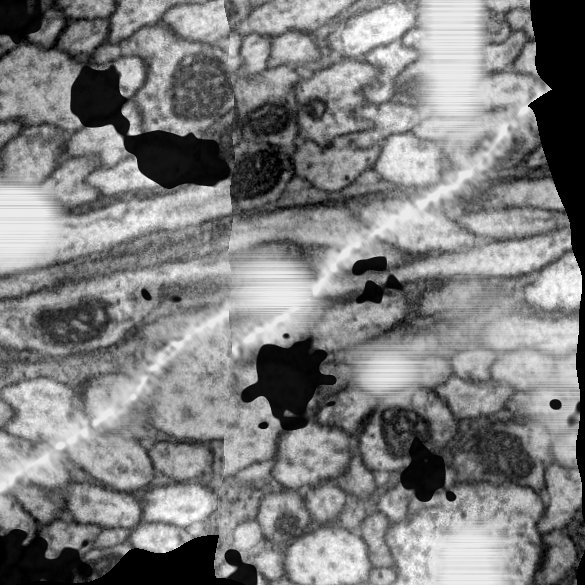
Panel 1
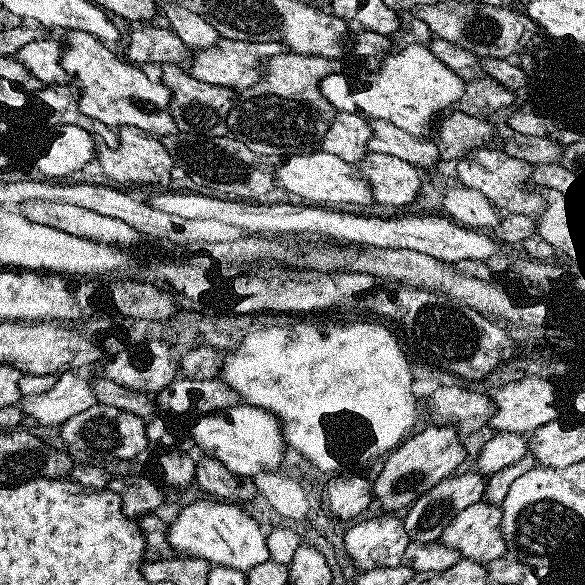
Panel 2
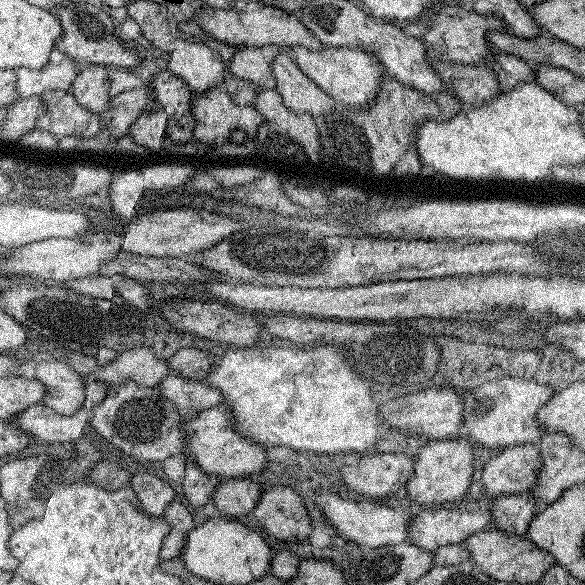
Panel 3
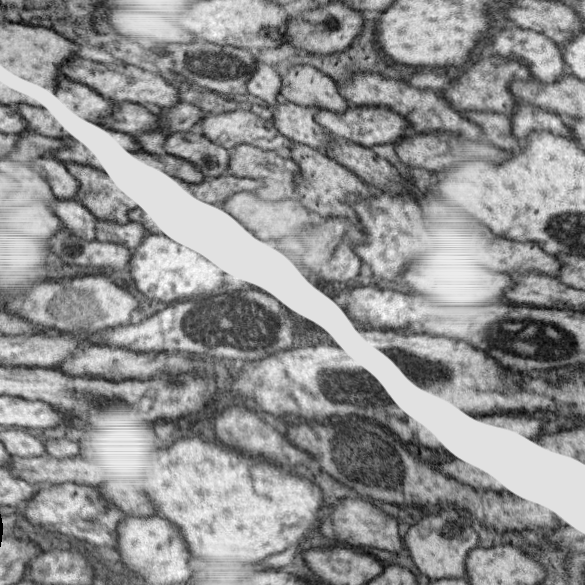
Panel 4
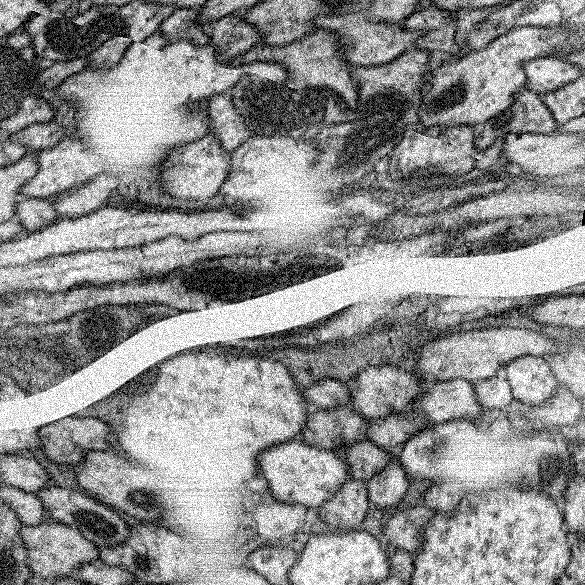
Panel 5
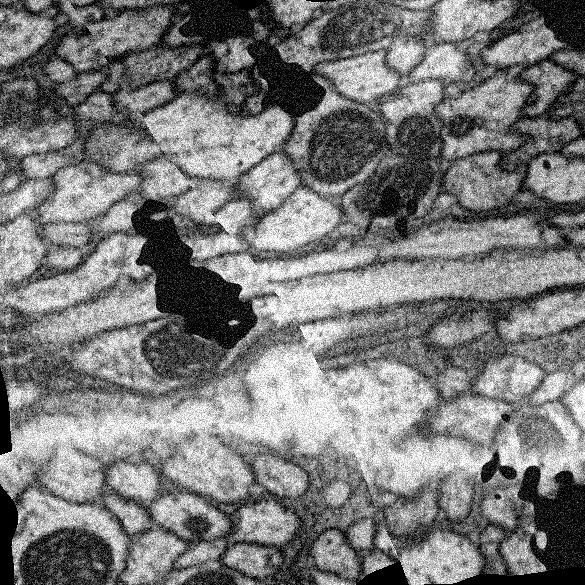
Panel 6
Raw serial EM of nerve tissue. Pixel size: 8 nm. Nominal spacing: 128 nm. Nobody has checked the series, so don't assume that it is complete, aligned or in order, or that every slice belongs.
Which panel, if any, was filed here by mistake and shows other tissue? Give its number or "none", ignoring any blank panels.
none

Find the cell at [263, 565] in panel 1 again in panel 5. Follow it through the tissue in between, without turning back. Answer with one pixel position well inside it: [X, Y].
[273, 563]

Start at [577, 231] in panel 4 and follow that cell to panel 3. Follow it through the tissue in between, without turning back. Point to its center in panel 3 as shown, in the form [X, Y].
[516, 139]

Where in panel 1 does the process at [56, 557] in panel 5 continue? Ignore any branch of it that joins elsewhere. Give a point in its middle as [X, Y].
[57, 544]

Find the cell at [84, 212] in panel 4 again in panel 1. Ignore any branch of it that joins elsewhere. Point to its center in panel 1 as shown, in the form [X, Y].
[494, 90]

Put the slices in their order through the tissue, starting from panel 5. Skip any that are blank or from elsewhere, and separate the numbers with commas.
5, 2, 6, 1, 3, 4

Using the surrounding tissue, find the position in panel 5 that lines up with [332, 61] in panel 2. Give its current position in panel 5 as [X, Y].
[242, 52]

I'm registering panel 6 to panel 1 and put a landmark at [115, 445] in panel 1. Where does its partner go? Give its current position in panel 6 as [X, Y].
[225, 462]

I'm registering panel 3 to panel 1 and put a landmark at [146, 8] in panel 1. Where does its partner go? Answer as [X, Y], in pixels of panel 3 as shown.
[376, 49]

